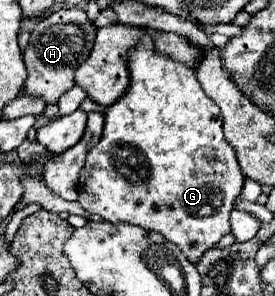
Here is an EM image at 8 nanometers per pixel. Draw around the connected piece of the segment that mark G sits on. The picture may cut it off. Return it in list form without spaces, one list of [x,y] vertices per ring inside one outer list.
[[[142,36],[140,44],[130,50],[130,88],[128,88],[126,96],[122,96],[116,104],[106,108],[104,116],[106,116],[106,124],[104,124],[102,140],[88,152],[86,164],[82,168],[80,186],[78,186],[80,194],[88,194],[94,200],[78,200],[78,202],[82,204],[82,208],[88,214],[98,214],[98,216],[102,216],[108,222],[128,222],[128,224],[134,224],[134,226],[142,226],[146,230],[162,232],[162,236],[166,236],[170,242],[174,242],[186,254],[186,258],[192,264],[196,264],[206,250],[214,248],[220,242],[220,238],[230,232],[230,210],[234,208],[234,202],[240,196],[242,186],[244,186],[244,176],[242,176],[242,172],[238,168],[238,160],[234,160],[234,148],[230,148],[230,144],[226,144],[224,134],[222,134],[220,108],[214,104],[214,100],[210,100],[202,92],[194,68],[186,68],[186,66],[170,60],[168,56],[158,56],[154,52],[154,42],[148,36]]]

